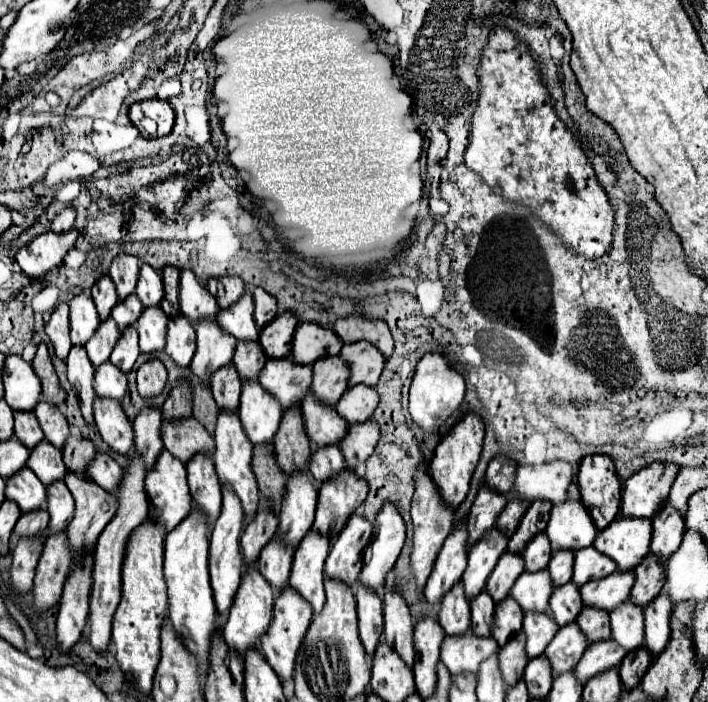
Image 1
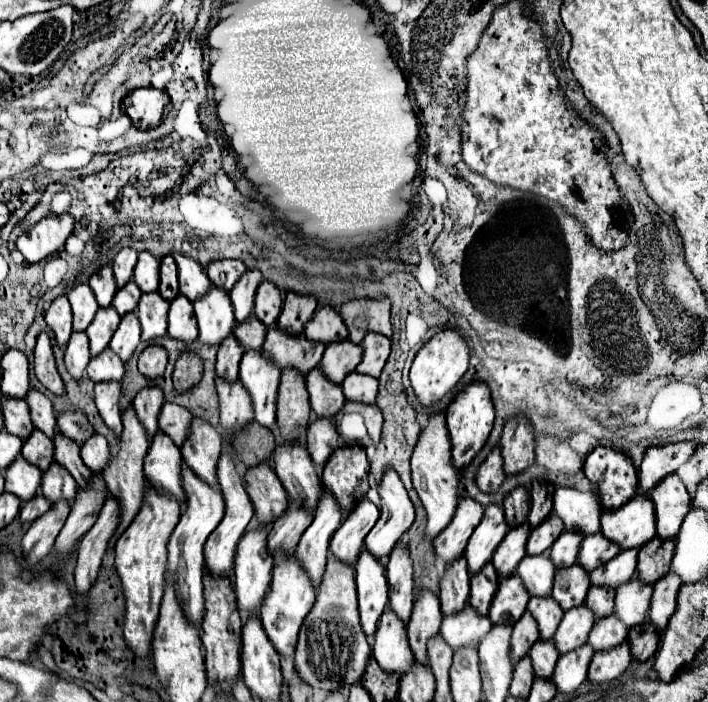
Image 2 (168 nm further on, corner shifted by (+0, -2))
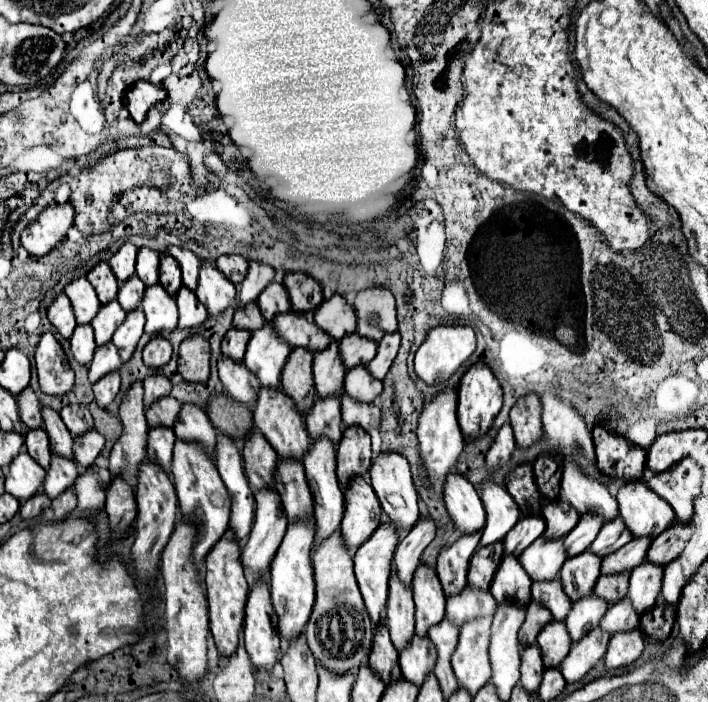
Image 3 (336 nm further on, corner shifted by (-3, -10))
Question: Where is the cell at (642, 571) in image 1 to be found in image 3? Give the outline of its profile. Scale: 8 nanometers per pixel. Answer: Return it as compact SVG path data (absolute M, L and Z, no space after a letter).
M672 524L668 530L664 530L660 536L656 536L650 544L646 560L656 566L666 566L676 556L682 554L686 542L692 536L692 524Z

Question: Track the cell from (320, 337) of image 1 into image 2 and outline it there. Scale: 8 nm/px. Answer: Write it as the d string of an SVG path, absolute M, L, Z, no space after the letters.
M331 306L319 308L313 314L313 318L305 324L303 332L309 340L325 342L325 344L339 342L339 340L347 338L347 326L345 326L343 318L339 316L339 312Z

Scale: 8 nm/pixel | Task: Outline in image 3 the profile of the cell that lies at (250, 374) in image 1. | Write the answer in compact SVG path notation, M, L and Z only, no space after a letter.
M252 302L248 306L240 306L236 312L234 312L234 328L244 328L244 330L258 330L264 326L264 318L258 310L258 306Z

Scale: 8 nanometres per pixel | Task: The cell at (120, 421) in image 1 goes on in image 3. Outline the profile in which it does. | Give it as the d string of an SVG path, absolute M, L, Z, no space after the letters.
M112 372L110 376L104 376L94 384L94 396L100 408L108 408L108 404L114 402L116 394L120 390L120 374Z

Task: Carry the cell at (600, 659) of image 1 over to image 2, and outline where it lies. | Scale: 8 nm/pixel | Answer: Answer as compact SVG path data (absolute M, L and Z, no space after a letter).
M605 616L605 620L597 620L591 628L589 634L589 644L595 650L607 650L607 648L615 648L617 644L621 644L623 640L627 640L627 626L615 616Z

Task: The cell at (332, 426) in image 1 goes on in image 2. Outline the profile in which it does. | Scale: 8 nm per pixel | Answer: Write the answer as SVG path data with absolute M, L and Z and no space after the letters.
M315 366L305 376L305 380L307 380L311 408L315 410L315 414L319 418L333 418L341 410L341 404L345 404L345 396L341 392L341 386L327 380L319 366Z

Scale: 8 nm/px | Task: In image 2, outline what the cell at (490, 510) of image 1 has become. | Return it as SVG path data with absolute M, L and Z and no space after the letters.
M495 446L491 454L485 458L485 462L479 466L475 480L483 492L493 492L503 484L505 470L503 470L503 458L499 446Z

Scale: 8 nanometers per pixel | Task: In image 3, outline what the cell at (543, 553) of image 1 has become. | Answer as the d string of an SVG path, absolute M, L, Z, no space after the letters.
M544 500L542 516L546 522L544 538L548 538L548 540L564 538L580 520L578 512L570 504L560 502L560 500Z

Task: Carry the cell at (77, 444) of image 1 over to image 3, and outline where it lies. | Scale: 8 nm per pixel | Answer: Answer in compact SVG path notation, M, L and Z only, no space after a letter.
M68 404L60 410L60 416L66 424L66 428L72 432L72 436L82 436L84 432L92 430L94 428L94 422L92 422L92 416L88 412L86 406L80 406L80 404Z

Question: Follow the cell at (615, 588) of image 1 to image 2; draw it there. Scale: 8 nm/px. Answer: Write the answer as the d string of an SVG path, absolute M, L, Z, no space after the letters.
M639 548L621 550L613 560L609 560L609 564L595 568L591 572L591 584L619 588L625 580L631 580L631 576L635 576L637 570L637 552Z

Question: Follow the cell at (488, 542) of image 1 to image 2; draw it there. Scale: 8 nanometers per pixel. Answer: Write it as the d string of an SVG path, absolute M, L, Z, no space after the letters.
M489 504L485 508L485 516L481 524L475 528L465 548L465 558L469 562L469 574L479 572L491 560L495 548L499 546L499 542L505 538L507 532L509 532L509 526L505 522L503 506Z

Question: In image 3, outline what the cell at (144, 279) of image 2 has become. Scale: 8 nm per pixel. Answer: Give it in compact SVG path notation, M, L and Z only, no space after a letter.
M140 248L138 250L138 260L136 260L136 274L140 276L140 280L146 286L158 284L158 268L160 268L160 260L158 260L158 252L148 250L148 248Z

